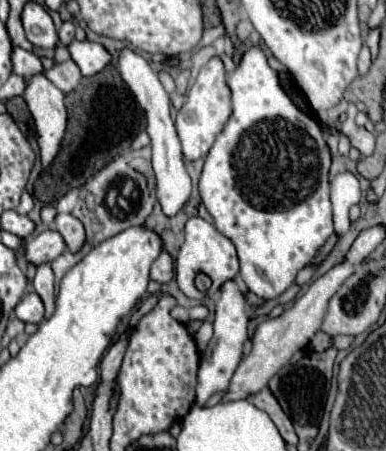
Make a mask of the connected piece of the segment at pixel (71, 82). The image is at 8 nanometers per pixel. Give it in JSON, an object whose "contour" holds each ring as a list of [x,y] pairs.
{"contour":[[[71,59],[65,61],[65,63],[53,65],[51,67],[51,75],[65,75],[65,93],[73,91],[79,85],[79,81],[81,81],[81,71]]]}

